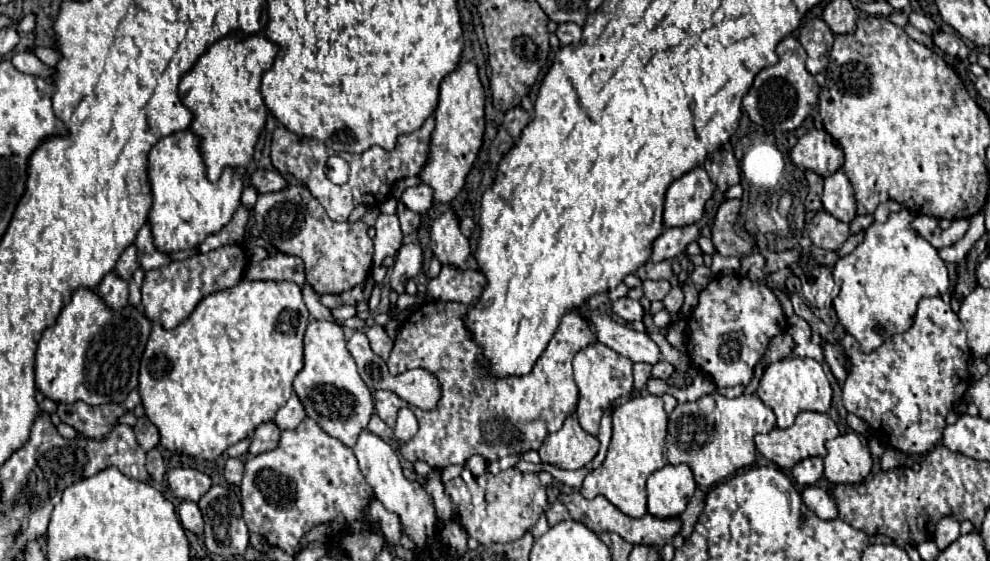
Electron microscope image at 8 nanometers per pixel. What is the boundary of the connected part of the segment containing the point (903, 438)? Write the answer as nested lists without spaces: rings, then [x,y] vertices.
[[[923,298],[917,306],[911,328],[903,334],[893,336],[889,342],[869,354],[863,354],[859,350],[859,344],[851,334],[845,334],[841,344],[853,364],[851,374],[847,376],[843,386],[843,404],[847,412],[853,412],[871,428],[875,428],[873,432],[883,446],[895,448],[903,454],[929,454],[941,440],[947,414],[951,412],[954,403],[963,399],[971,381],[967,368],[971,360],[967,332],[951,306],[945,304],[941,298]]]

